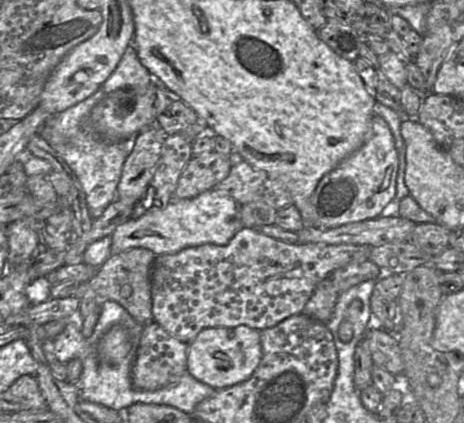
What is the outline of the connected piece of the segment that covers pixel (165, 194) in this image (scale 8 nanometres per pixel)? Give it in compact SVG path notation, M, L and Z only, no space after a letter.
M181 134L165 137L152 180L143 197L136 203L132 219L141 217L152 207L164 207L171 200L182 171L193 156L189 138Z

